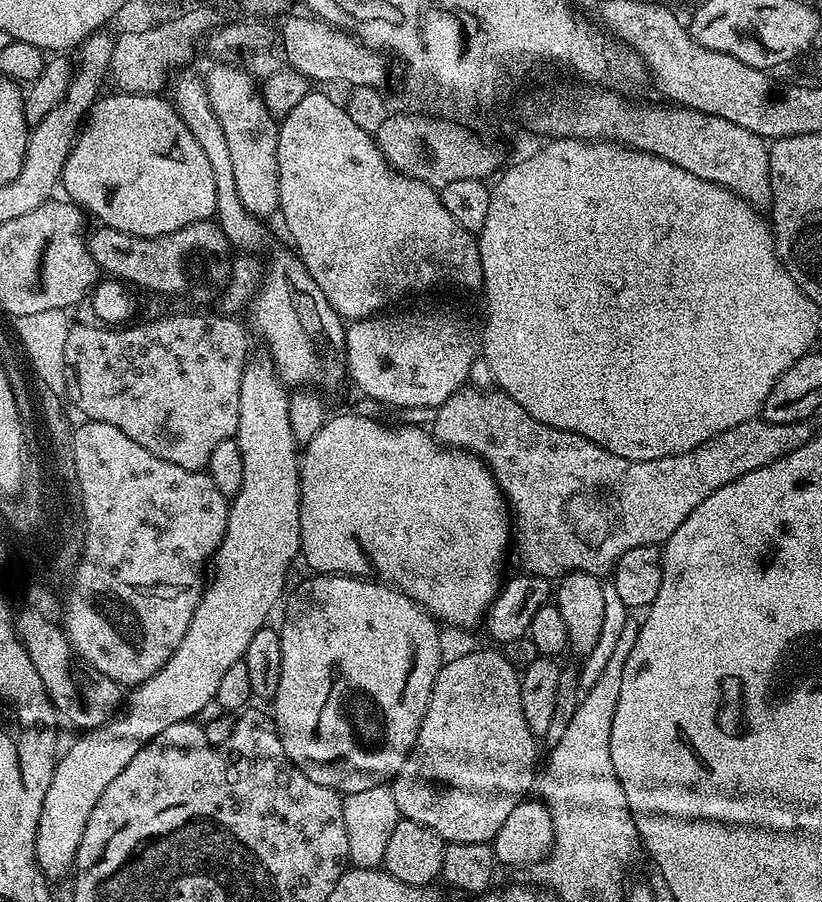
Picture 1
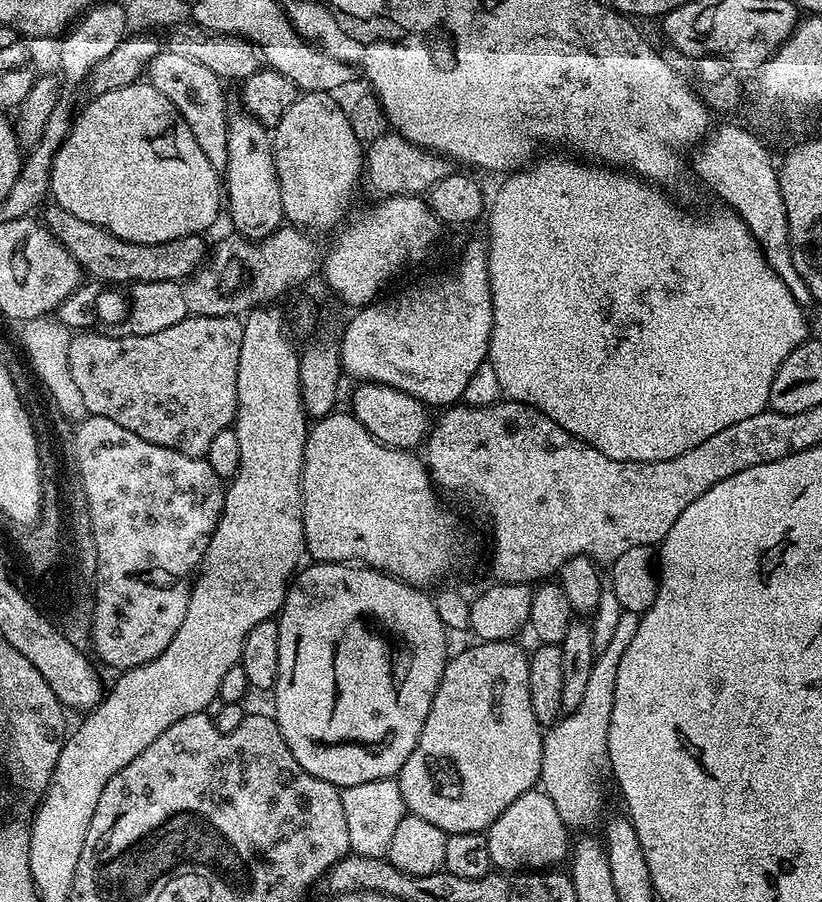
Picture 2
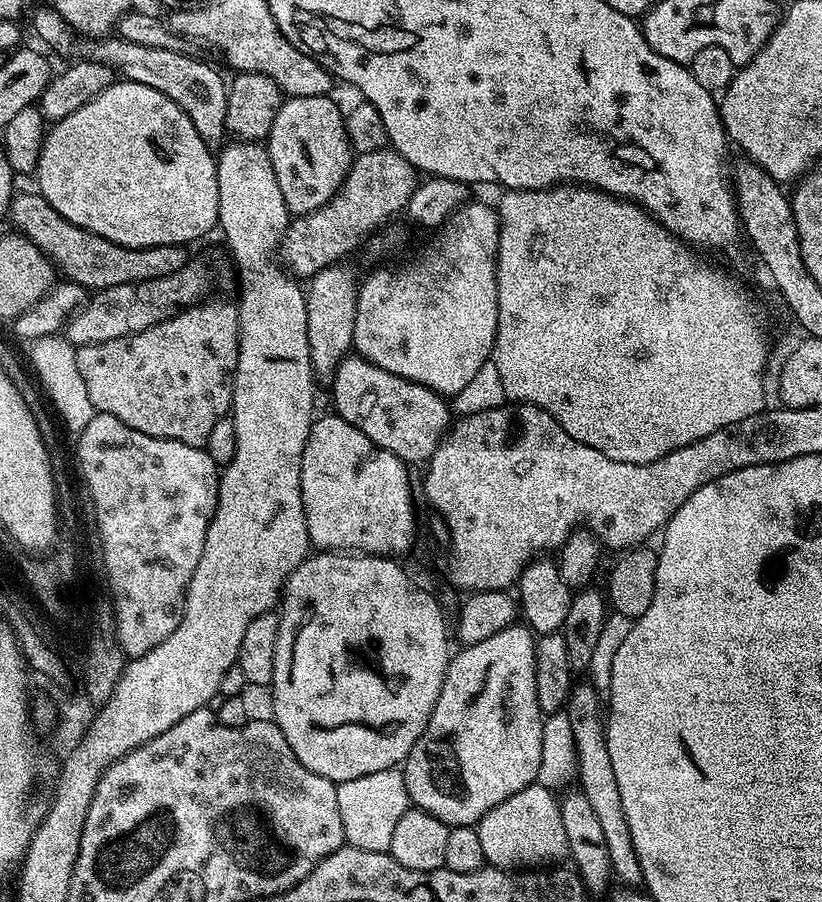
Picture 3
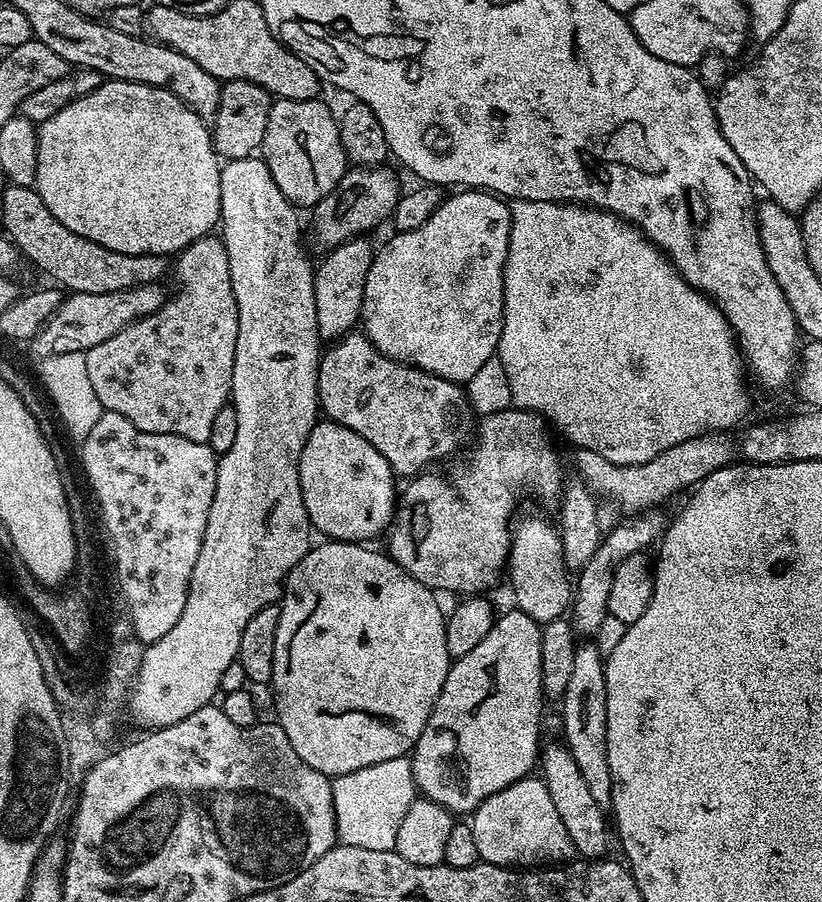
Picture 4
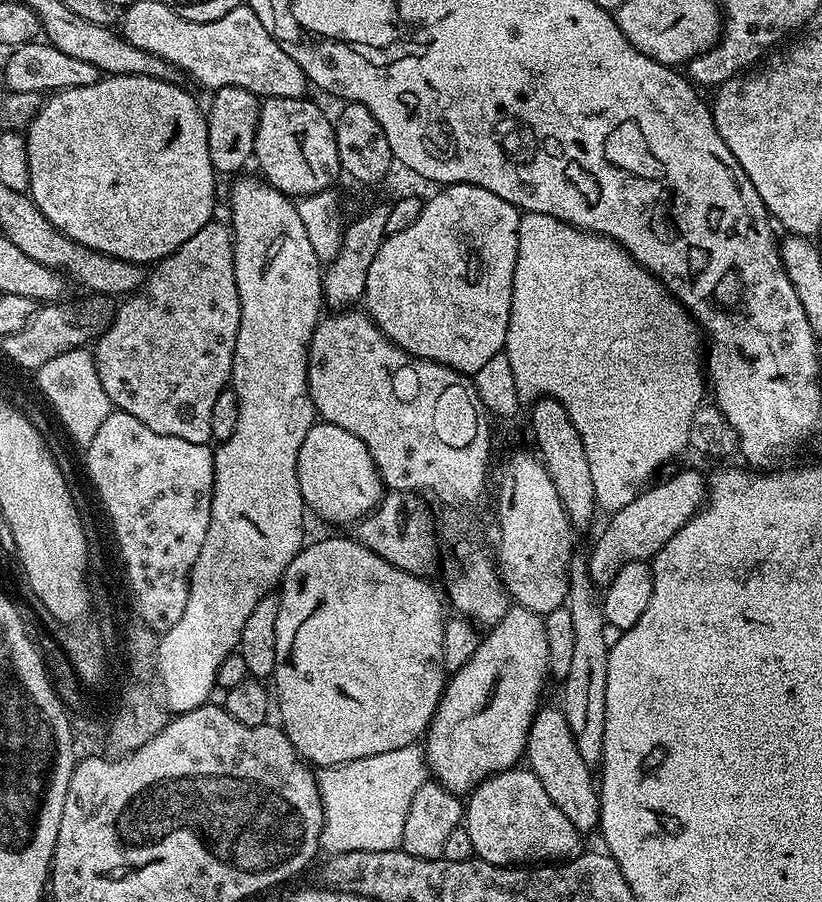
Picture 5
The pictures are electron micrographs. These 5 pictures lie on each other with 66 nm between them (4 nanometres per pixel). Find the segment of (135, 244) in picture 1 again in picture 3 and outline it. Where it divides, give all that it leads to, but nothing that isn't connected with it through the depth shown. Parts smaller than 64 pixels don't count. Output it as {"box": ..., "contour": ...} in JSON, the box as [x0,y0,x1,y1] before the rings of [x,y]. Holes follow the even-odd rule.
{"box":[7,191,186,290],"contour":[[[17,191],[13,195],[7,219],[12,220],[16,227],[13,229],[19,235],[34,242],[40,252],[46,253],[65,281],[80,284],[87,290],[103,290],[150,278],[166,278],[166,274],[174,274],[184,265],[186,253],[181,245],[149,248],[118,246],[90,230],[82,230],[82,226],[74,226],[74,222],[66,222],[66,218],[62,218],[62,214],[58,214],[58,210],[54,210],[54,206],[50,206],[50,202],[46,202],[39,191],[31,191]]]}

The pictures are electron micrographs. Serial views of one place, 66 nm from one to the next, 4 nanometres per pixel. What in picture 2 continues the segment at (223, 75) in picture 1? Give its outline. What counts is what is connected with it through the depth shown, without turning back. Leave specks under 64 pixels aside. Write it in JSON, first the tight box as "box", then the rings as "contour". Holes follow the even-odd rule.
{"box":[222,110,285,241],"contour":[[[243,110],[233,111],[228,118],[228,133],[230,142],[226,142],[226,170],[222,174],[222,192],[226,197],[226,216],[232,219],[232,224],[239,235],[249,241],[263,240],[272,235],[277,228],[285,223],[282,210],[282,190],[278,182],[278,170],[272,153],[272,137],[269,129],[258,123],[253,116]]]}

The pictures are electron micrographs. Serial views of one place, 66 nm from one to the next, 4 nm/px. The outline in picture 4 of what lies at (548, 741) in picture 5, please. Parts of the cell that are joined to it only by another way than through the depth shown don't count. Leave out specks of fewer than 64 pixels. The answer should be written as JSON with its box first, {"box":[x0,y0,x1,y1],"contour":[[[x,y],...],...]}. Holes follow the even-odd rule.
{"box":[538,743,610,858],"contour":[[[563,743],[543,745],[538,757],[538,768],[546,790],[550,790],[550,798],[558,810],[558,818],[562,818],[562,826],[566,826],[566,834],[570,834],[570,842],[574,842],[577,853],[584,858],[604,858],[609,855],[608,836],[610,840],[610,820],[605,809],[594,797],[582,778],[582,770],[570,754],[570,750]]]}

